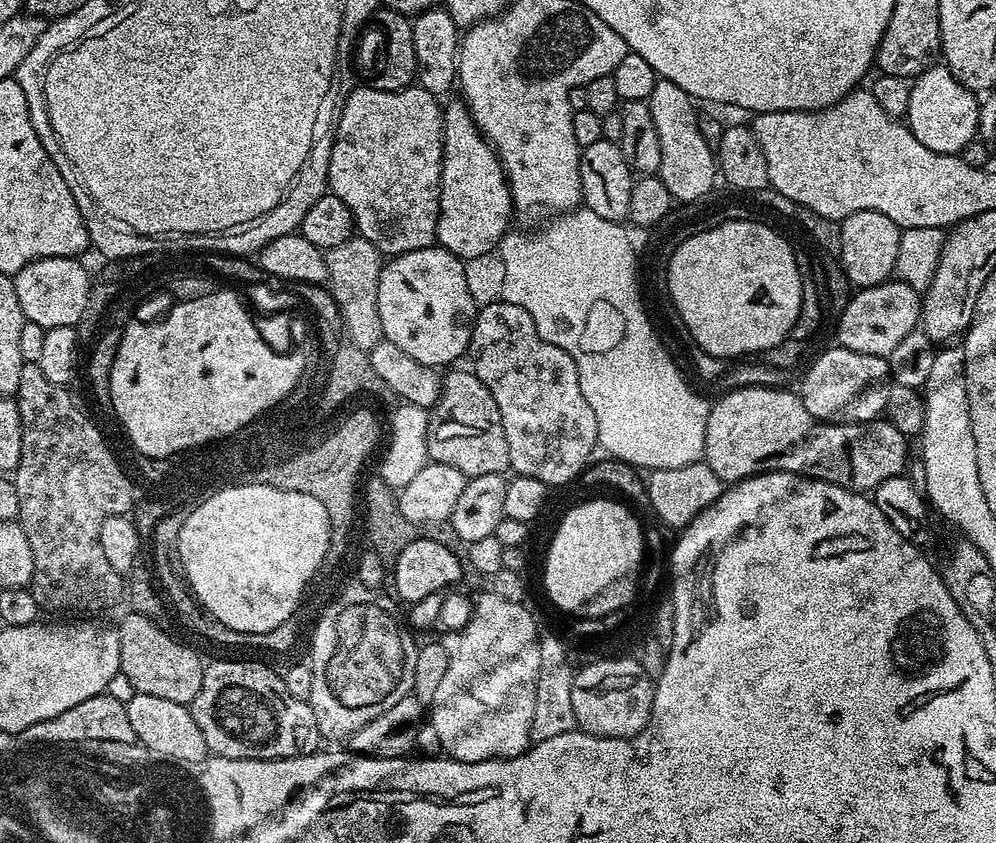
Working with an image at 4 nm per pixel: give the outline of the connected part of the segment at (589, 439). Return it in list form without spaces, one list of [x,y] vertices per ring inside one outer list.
[[[503,298],[477,311],[467,355],[472,356],[471,371],[494,394],[494,402],[498,402],[502,430],[506,430],[506,450],[510,450],[509,469],[517,476],[538,478],[538,482],[549,486],[575,481],[593,459],[592,451],[597,451],[598,422],[594,410],[590,410],[590,402],[586,402],[586,394],[582,394],[574,358],[541,338],[538,330],[534,330],[534,318],[522,306],[514,306]]]

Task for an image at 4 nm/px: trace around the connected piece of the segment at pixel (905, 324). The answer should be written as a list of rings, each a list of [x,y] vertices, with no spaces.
[[[892,278],[873,288],[859,289],[838,313],[837,320],[840,320],[836,324],[839,347],[887,358],[906,334],[917,331],[922,320],[922,296],[903,280]]]

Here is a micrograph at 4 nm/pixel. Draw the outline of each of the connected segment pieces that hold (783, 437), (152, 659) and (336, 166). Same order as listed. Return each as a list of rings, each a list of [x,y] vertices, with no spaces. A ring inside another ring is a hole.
[[[733,387],[717,404],[713,403],[706,418],[706,442],[704,463],[725,485],[749,480],[763,472],[793,472],[808,476],[811,480],[830,482],[851,492],[871,493],[886,478],[905,475],[910,464],[908,456],[909,437],[887,418],[871,420],[865,424],[823,424],[806,410],[795,391],[787,392],[781,387]]]
[[[128,610],[116,628],[120,651],[120,672],[130,678],[130,686],[142,694],[154,694],[154,698],[166,698],[166,702],[191,705],[198,690],[202,690],[202,674],[205,661],[192,648],[179,644],[168,632],[163,632],[157,621]]]
[[[420,85],[403,88],[397,92],[386,90],[374,90],[367,86],[353,87],[344,100],[342,118],[336,127],[334,138],[334,150],[330,150],[330,174],[328,175],[328,191],[331,195],[342,198],[346,202],[346,210],[350,210],[355,231],[366,242],[374,242],[374,246],[380,244],[378,251],[385,257],[401,256],[410,250],[418,250],[431,247],[435,243],[437,234],[438,214],[440,213],[440,182],[441,182],[441,154],[444,148],[444,117],[443,107],[439,99],[426,91]]]

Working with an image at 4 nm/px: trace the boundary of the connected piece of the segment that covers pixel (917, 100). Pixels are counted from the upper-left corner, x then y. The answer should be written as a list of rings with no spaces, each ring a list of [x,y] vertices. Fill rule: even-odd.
[[[937,62],[911,81],[910,106],[906,113],[908,129],[926,146],[938,154],[955,156],[977,139],[980,130],[980,100],[954,74],[950,74],[943,62]]]

